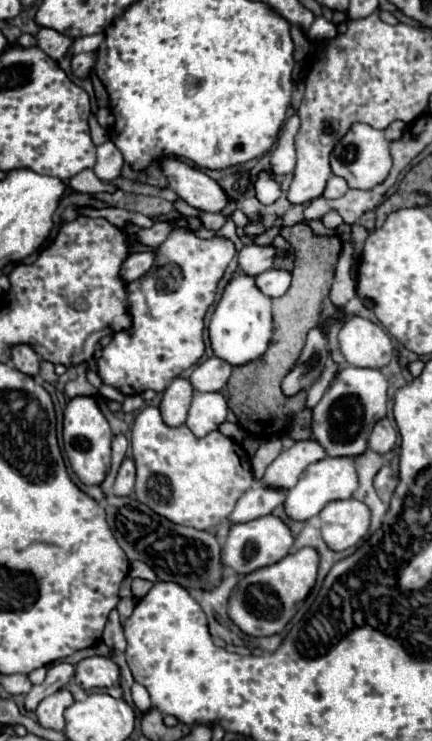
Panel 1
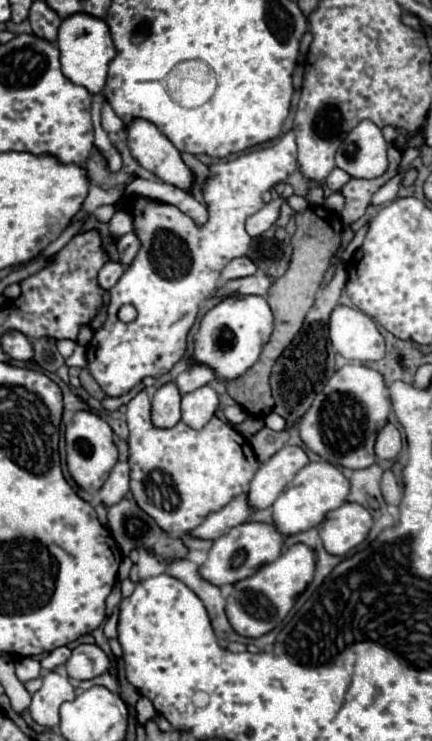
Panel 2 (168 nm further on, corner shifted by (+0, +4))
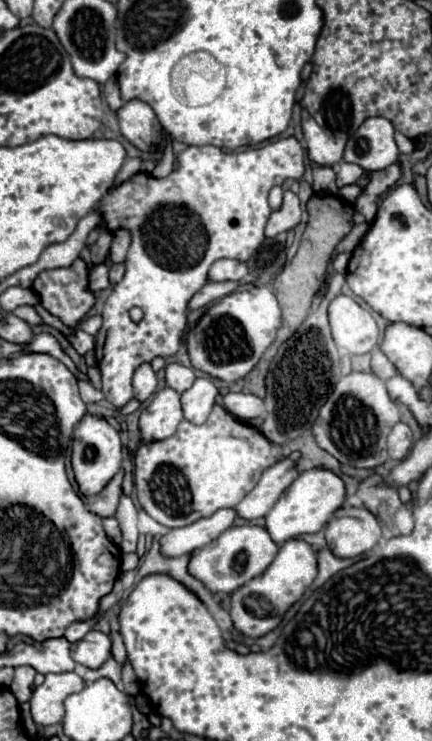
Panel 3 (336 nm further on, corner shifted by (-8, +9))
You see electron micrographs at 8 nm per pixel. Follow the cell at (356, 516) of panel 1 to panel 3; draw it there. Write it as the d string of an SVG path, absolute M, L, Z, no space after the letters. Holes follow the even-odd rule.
M342 507L326 525L326 541L340 559L358 557L370 551L382 535L378 519L368 509Z

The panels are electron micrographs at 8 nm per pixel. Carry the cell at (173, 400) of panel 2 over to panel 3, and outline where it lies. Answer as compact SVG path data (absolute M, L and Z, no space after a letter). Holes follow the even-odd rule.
M170 387L160 389L150 399L148 407L144 407L140 413L140 421L138 421L140 441L154 443L172 437L182 419L184 415L180 405L180 395Z

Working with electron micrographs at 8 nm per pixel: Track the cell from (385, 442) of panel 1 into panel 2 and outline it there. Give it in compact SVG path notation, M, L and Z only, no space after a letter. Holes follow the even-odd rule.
M386 424L380 432L378 432L378 440L376 440L376 456L380 460L394 460L398 456L402 448L402 438L400 432L392 426Z

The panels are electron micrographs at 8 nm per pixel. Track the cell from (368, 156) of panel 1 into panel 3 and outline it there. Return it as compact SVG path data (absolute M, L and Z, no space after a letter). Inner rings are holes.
M384 117L366 119L354 135L350 135L344 161L356 163L366 171L380 171L396 163L400 151L394 143L394 127Z

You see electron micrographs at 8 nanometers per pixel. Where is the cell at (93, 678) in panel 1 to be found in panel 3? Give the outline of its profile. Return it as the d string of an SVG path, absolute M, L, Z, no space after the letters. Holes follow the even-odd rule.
M92 629L90 633L86 633L84 639L80 639L78 643L72 645L72 659L84 667L96 669L108 659L110 645L112 643L110 643L108 635Z

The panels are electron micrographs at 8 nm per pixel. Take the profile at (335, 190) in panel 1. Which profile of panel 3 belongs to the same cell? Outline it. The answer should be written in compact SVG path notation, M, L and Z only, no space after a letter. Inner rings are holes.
M340 163L338 173L336 173L336 187L342 189L342 187L346 187L346 185L352 185L352 183L356 183L362 175L364 175L364 169L362 169L360 165Z

